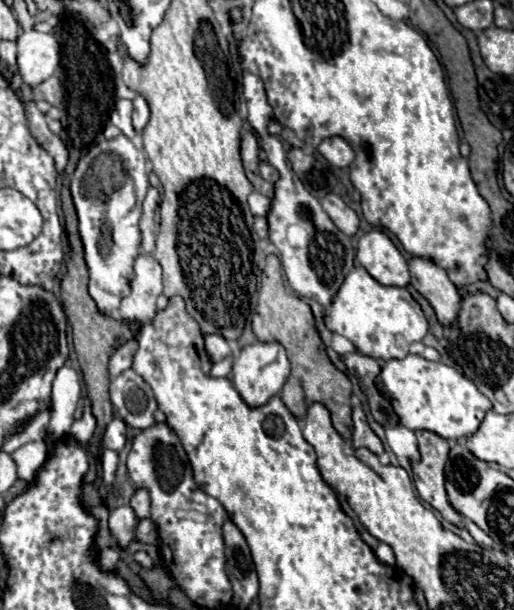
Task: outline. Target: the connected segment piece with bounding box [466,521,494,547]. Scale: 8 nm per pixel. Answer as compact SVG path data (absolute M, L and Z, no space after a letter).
M466 521L466 529L468 529L468 531L470 531L470 535L476 539L476 543L480 543L480 545L484 545L484 547L492 547L492 545L494 545L492 537L490 537L488 533L484 533L476 523Z

